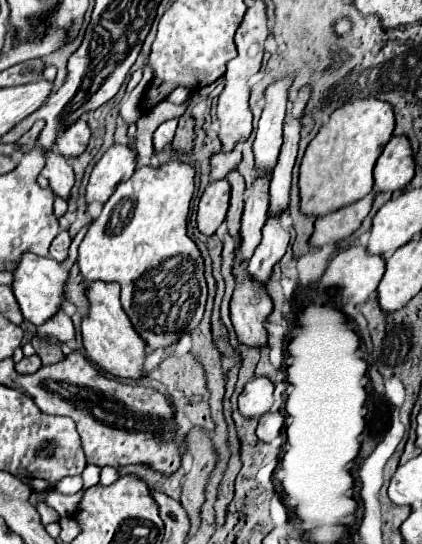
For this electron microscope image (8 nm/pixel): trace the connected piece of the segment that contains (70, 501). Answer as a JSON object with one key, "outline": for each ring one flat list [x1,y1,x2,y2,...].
{"outline":[[86,489,78,491,76,495,64,495,64,493,54,491,54,493,46,495,46,501,48,501,48,503,52,503,52,507,56,507,56,511,60,513,60,517,66,517,66,515,76,513,76,507,78,507,78,503,82,501,84,491,86,491]]}

